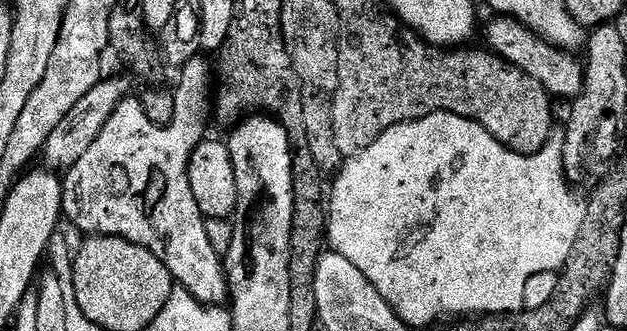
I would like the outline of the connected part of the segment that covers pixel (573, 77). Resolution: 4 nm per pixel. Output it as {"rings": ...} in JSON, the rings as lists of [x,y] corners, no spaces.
{"rings":[[[495,17],[492,20],[487,27],[488,44],[486,43],[486,46],[500,59],[521,69],[529,77],[533,77],[533,81],[540,83],[547,90],[547,94],[556,100],[571,101],[582,93],[584,64],[578,63],[572,52],[561,51],[552,43],[545,42],[540,35],[535,35],[523,23],[518,23],[516,19]]]}

